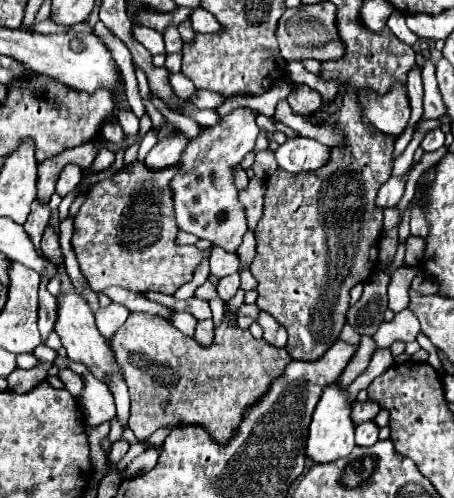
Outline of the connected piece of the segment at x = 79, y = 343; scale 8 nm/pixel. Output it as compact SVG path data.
M76 292L72 294L64 294L58 296L58 322L56 322L56 334L62 340L62 346L68 352L68 358L72 362L80 362L88 368L88 372L98 378L100 382L108 384L108 378L112 376L122 376L122 368L116 362L116 356L108 344L108 340L100 334L96 322L94 322L94 314L90 310L90 306L84 302L84 298Z

